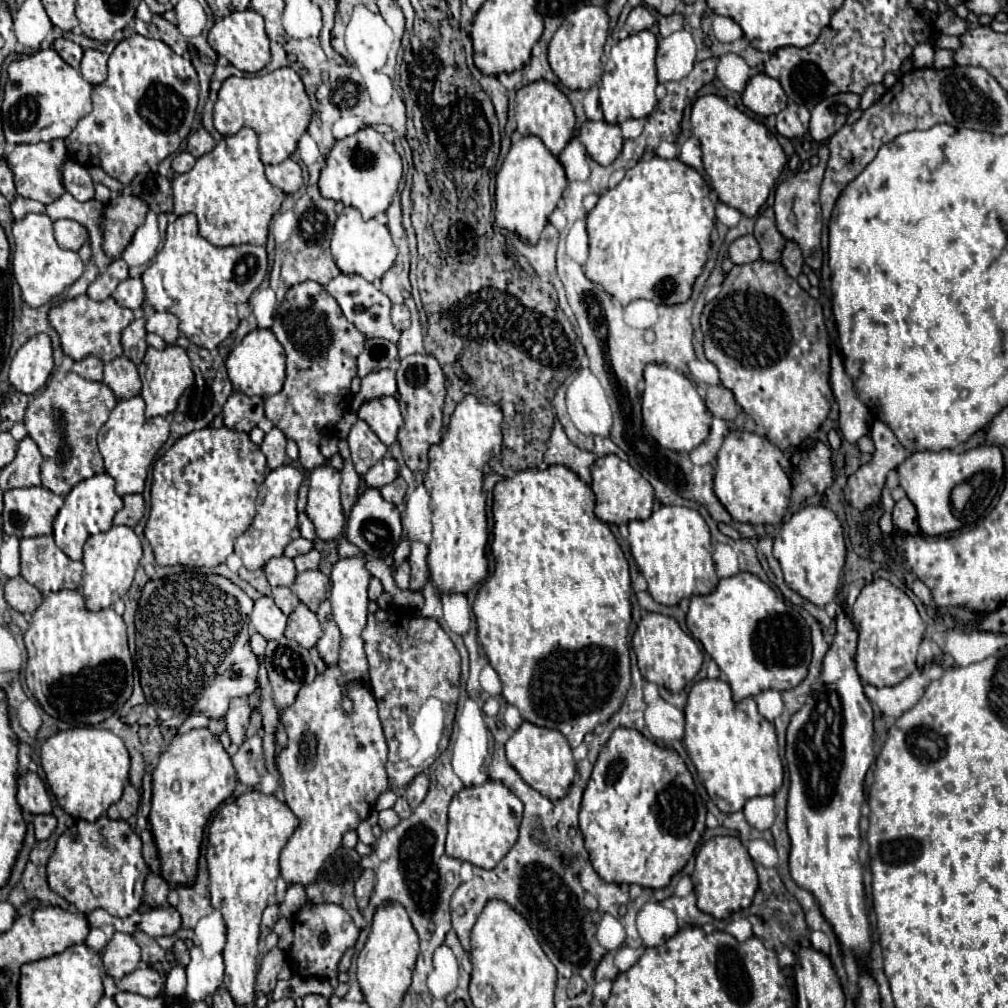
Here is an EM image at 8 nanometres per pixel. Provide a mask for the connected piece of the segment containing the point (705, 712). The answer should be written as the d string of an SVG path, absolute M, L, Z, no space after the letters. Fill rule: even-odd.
M704 678L692 686L684 714L686 714L686 734L684 734L686 752L688 752L690 760L694 762L698 774L704 778L708 796L714 800L714 804L722 812L738 812L738 810L742 810L746 800L750 800L754 796L772 796L782 786L784 770L782 770L782 762L778 756L774 724L770 724L758 712L754 698L734 702L726 680Z

